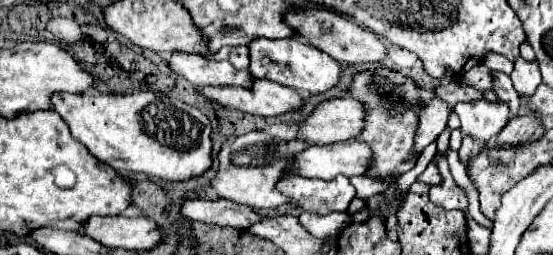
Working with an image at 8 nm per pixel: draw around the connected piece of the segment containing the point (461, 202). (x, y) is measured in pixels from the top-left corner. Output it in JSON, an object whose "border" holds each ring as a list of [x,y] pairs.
{"border":[[[436,154],[434,156],[434,162],[438,166],[438,174],[440,174],[440,184],[432,184],[430,186],[430,200],[444,208],[444,210],[454,210],[454,208],[460,208],[466,212],[468,208],[468,200],[462,192],[462,188],[456,186],[454,178],[450,176],[450,170],[448,170],[448,162],[446,162],[446,156],[444,154]]]}

